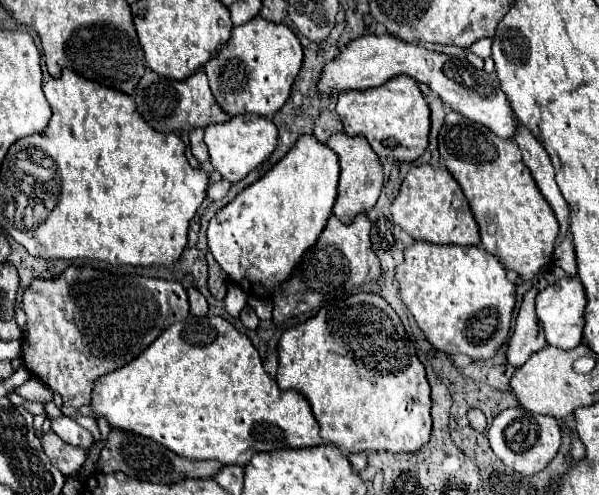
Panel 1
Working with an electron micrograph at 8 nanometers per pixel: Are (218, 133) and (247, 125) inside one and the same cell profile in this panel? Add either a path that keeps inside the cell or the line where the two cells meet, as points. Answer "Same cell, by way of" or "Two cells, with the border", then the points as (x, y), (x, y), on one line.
Same cell, by way of (232, 127)

